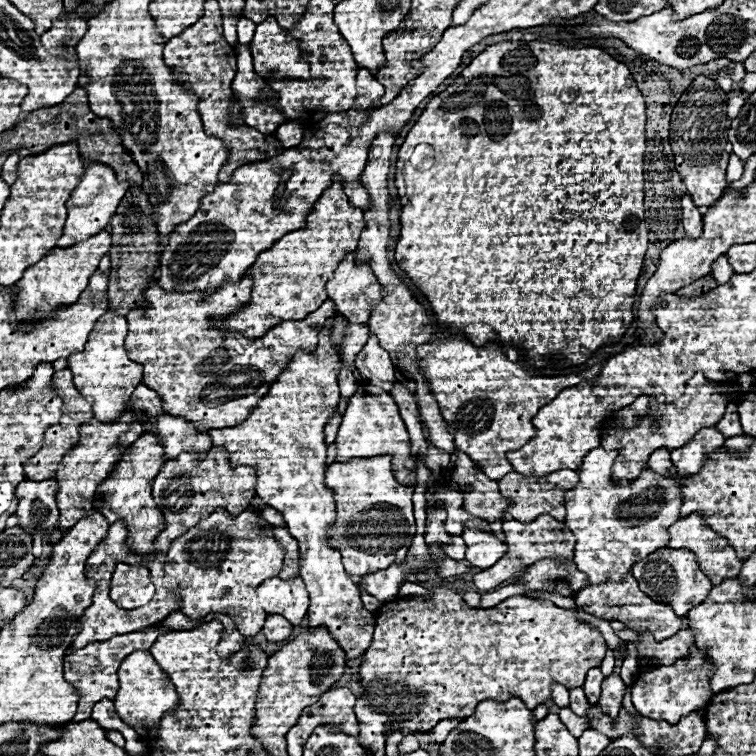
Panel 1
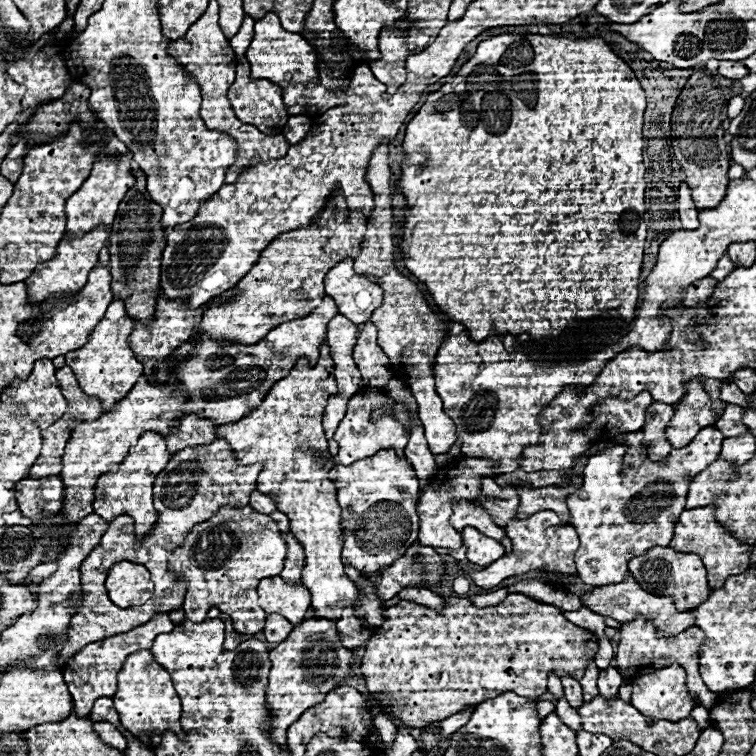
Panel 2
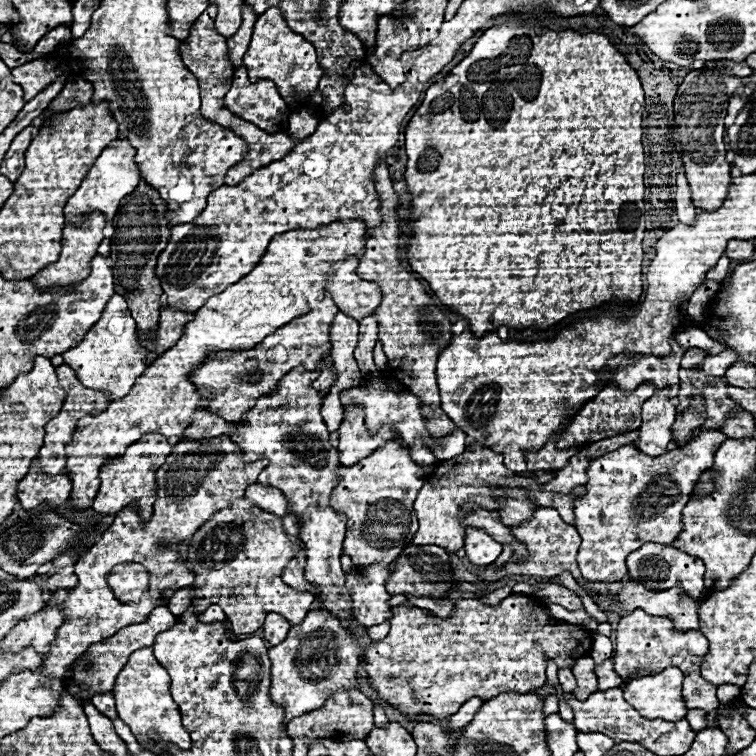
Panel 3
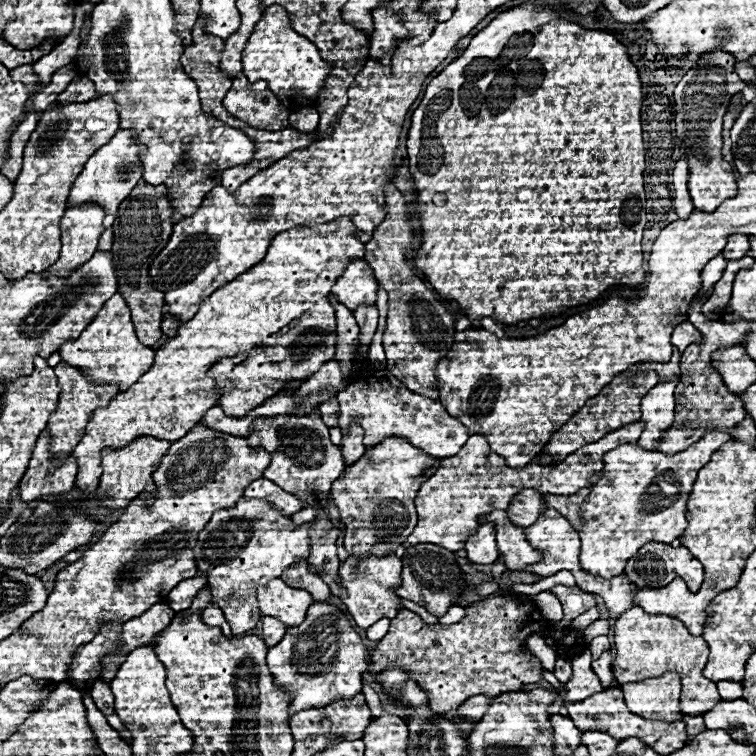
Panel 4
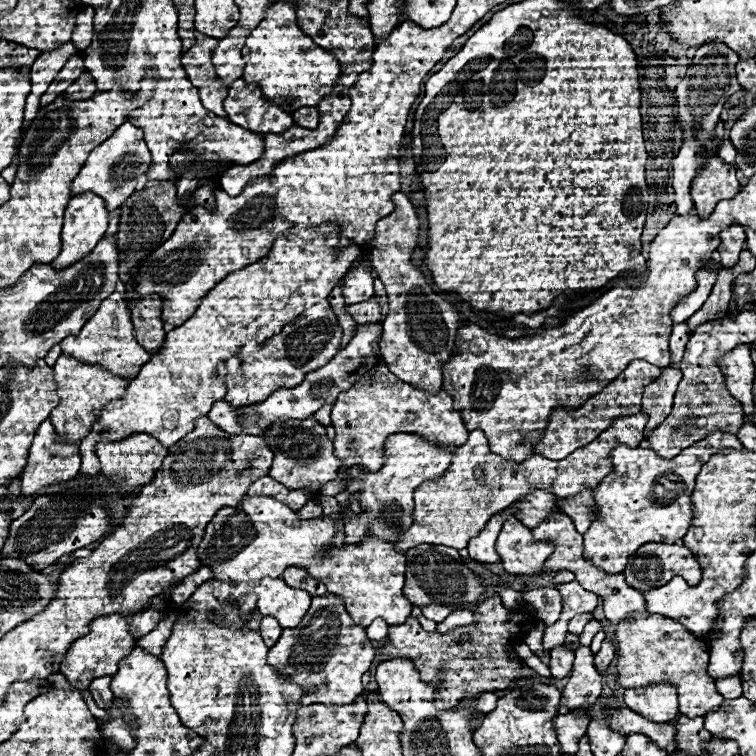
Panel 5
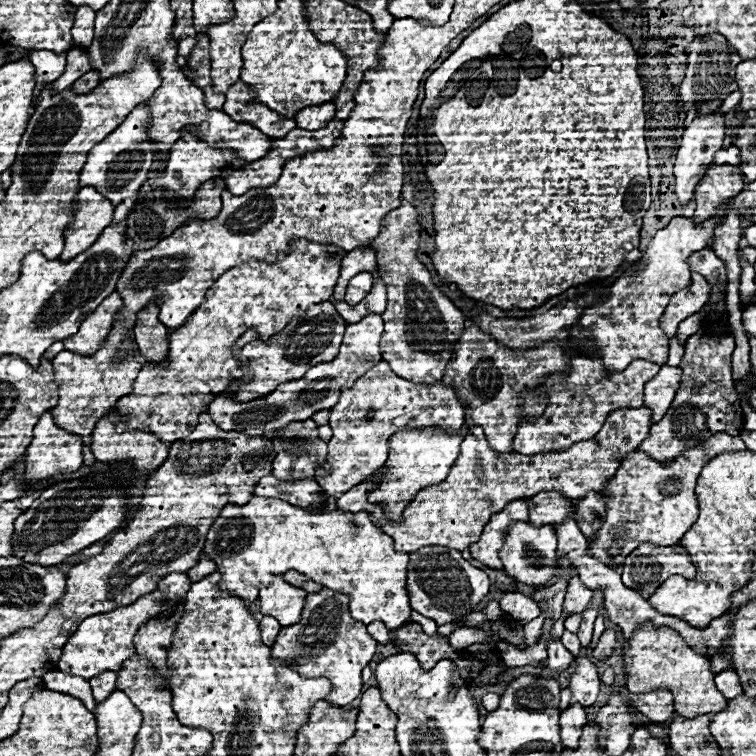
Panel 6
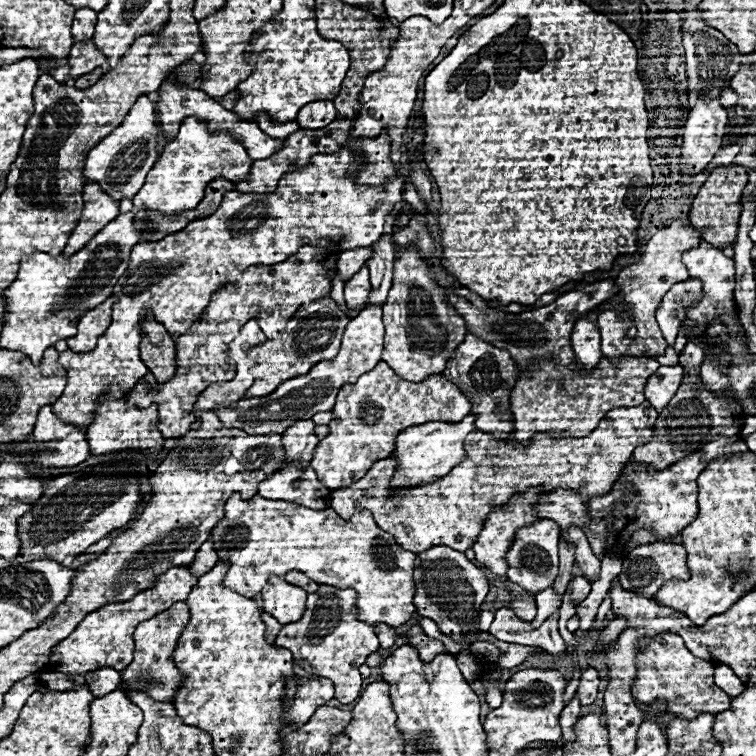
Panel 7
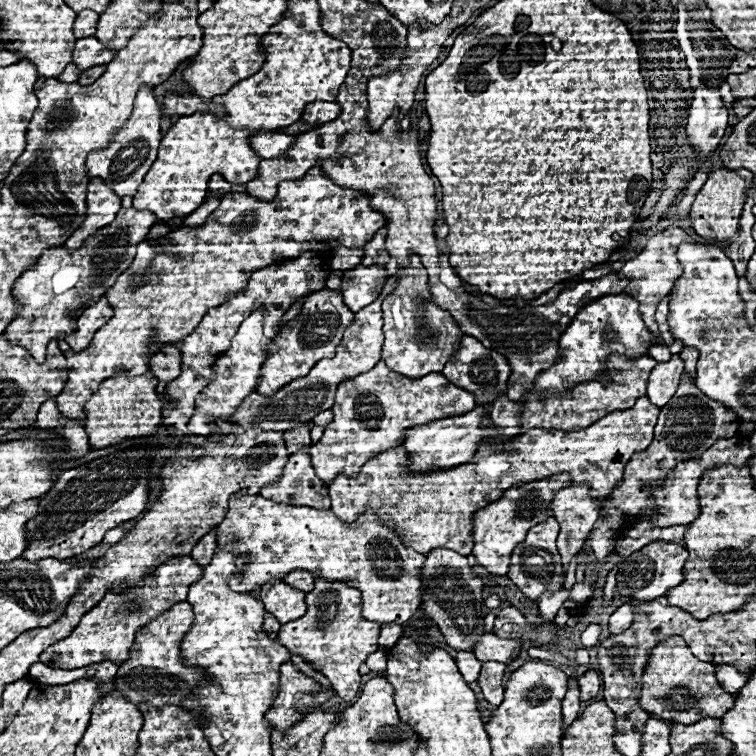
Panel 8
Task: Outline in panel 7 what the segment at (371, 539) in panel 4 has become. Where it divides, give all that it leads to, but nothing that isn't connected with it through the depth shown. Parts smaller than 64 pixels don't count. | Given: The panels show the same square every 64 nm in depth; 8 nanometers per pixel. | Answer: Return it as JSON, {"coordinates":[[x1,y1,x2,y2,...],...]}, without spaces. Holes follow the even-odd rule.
{"coordinates":[[468,414,460,422,428,422,424,426,402,430,394,448,396,458,400,458,400,466,396,468,392,486,416,486,420,482,432,482,432,478,440,478,440,474,448,474,448,470,466,458,464,440,474,430,474,422,476,416]]}

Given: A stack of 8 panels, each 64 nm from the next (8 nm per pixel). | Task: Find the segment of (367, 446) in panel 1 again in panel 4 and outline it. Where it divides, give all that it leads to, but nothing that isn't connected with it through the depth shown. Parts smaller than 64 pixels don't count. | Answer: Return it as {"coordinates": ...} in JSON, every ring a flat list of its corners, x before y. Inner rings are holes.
{"coordinates":[[350,426,342,438,342,456,346,464,354,464,364,456,364,442,360,438,360,426]]}

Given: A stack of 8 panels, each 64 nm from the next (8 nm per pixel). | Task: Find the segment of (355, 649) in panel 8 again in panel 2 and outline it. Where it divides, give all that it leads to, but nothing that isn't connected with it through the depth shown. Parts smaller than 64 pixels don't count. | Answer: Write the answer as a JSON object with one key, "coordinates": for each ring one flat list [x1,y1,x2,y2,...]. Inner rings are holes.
{"coordinates":[[308,618,294,626,284,642,270,650,270,682,266,686,268,708,272,710,272,738,276,742,286,742,288,726,300,718,308,708,324,702,324,696,338,688,340,682,350,678,350,668,354,662,354,650,344,648,336,624,328,618]]}

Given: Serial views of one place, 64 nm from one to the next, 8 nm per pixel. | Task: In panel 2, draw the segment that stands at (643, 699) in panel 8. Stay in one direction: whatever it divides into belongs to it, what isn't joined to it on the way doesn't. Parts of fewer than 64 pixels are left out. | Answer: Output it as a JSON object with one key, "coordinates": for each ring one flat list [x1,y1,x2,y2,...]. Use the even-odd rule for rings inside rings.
{"coordinates":[[638,614,632,622,624,622,620,626,620,640,618,640,615,655,616,668,623,676,630,677,636,672,636,668,637,670,642,668,640,672,644,674,646,668,658,670,662,666,668,666,668,664,676,662,676,664,680,664,686,670,686,688,688,688,690,696,694,698,694,702,710,710,716,704,718,694,712,692,712,690,708,690,708,686,702,682,702,678,698,674,698,658,700,658,700,650,702,650,704,642,706,642,704,632,700,628,696,628,696,626,692,626,692,630,684,630,684,632,680,632,676,636,660,636,658,630,656,630,656,626,650,620,642,618],[633,668,634,670,628,670]]}

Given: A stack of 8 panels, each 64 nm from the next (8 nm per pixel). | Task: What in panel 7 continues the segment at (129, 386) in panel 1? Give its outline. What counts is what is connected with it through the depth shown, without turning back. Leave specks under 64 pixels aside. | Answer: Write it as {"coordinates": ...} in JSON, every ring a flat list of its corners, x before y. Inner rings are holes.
{"coordinates":[[108,298,106,302,102,302,96,308,88,310,80,318,80,322,78,322,78,334,66,340,68,348,72,352,92,350,92,346,96,344,96,338,100,334,104,334,104,330,108,328,108,322,112,320,112,302,116,302,116,300]]}

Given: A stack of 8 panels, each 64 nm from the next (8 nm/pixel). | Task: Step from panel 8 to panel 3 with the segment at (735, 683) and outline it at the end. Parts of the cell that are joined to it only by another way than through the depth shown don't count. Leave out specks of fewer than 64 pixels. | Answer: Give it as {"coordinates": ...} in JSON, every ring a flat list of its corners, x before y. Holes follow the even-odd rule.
{"coordinates":[[722,684,718,688,718,700,720,700,720,704,732,704,736,698,740,698,740,686]]}

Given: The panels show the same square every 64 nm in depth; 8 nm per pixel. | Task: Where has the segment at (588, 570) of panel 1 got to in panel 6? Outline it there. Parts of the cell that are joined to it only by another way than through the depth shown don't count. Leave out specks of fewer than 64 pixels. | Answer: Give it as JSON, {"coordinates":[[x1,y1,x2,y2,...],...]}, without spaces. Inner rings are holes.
{"coordinates":[[714,434,708,442,696,446,696,450,686,450,680,458,660,464,652,462,648,454,638,454,638,450,624,456,620,462,618,474,612,476,604,488,608,496,606,520,604,526,596,532,596,540,588,544,588,552,604,564,614,564,616,556,628,556,642,542,654,542,660,546,678,544,680,538,688,532,688,526,698,518,698,500,694,494,696,478,704,464,722,452,746,450,740,436]]}

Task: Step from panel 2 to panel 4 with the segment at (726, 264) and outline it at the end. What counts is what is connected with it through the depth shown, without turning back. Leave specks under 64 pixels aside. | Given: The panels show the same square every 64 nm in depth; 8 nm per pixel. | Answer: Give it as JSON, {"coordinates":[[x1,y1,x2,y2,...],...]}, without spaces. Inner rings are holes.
{"coordinates":[[716,256,712,258,712,262,708,262,704,266,704,270,700,272,700,278,702,278,702,288,700,288,700,294,696,294,696,298,702,298,704,292,708,288,712,288,720,278,722,278,722,272,726,268,726,260,722,256]]}

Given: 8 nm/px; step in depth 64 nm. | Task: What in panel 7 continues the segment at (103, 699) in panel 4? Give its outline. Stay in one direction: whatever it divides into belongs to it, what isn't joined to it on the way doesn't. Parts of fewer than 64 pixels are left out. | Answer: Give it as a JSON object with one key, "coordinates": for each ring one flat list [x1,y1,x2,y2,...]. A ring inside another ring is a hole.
{"coordinates":[[104,666,104,668,98,668,98,670,92,670,92,672,86,672,82,674,86,684,92,688,92,694,98,698,98,696,104,696,112,690,118,688,120,684,120,674,110,668,110,666]]}

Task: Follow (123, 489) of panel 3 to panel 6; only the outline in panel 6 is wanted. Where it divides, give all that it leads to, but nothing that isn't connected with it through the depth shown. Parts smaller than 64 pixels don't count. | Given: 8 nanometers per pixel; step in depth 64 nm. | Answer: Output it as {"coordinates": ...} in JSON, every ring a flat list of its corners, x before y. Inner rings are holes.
{"coordinates":[[116,410,104,414,104,416,96,422,96,426,94,426,92,434,90,434,90,438,92,438,90,450,92,450,92,454,96,456,96,460,100,460,100,462,114,462,114,460,128,460,128,458,130,458,132,468,136,468,136,470,140,470,140,472,156,470,156,468,164,462,164,458,168,456,166,444,164,444,156,434,144,432,144,430,132,430,132,432,122,432,122,434,118,434,118,432,116,432,116,426,114,426,116,422,126,422,126,418,124,418,120,412,116,412]]}

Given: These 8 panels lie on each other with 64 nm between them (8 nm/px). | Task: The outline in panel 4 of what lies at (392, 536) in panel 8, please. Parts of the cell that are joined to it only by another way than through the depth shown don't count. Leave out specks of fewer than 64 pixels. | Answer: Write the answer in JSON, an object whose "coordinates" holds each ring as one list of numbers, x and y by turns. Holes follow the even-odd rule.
{"coordinates":[[240,498,234,508,218,510,208,526,198,534,198,542,194,546,194,558,196,566,202,574,208,576,208,586,212,592,212,602,218,604,230,624,232,634,248,632,256,626,260,620,260,608,258,608,258,587,256,582,262,578,278,578,288,566,292,566,298,560,308,560,310,556,310,528,312,524,306,522,302,526,294,526,290,516,282,514,276,506,272,506,266,500,260,498],[394,552,384,556,384,558,378,558,378,556,368,556,368,558,348,556,344,562,340,562,338,580,328,576,328,574,320,574,320,578,330,586,334,596,338,596,340,600,346,602,348,614,354,618,356,626,360,626,364,630,380,618,390,618,390,620,396,618,398,610,404,608,402,602,400,602,400,596,396,594,396,588,402,582,402,558,396,556]]}

